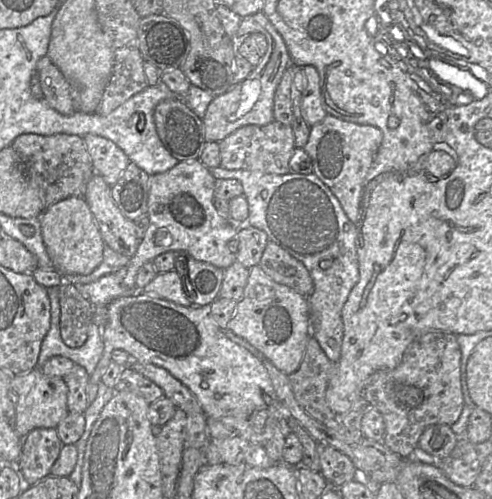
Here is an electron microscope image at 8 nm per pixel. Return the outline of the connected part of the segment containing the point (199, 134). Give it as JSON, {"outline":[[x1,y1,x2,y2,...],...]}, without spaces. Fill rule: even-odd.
{"outline":[[182,97,166,99,154,109,157,134,167,151,179,162,199,159,205,144,203,120]]}

